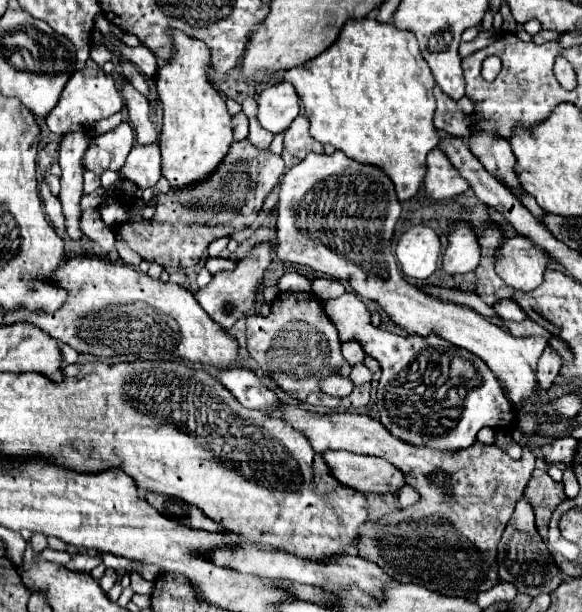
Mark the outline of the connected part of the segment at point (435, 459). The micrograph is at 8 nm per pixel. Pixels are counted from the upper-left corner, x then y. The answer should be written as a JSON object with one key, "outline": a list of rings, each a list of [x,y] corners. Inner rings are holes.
{"outline":[[[282,404],[280,412],[282,420],[290,424],[294,430],[302,432],[318,454],[322,450],[348,450],[354,454],[378,456],[388,460],[404,474],[406,484],[418,490],[420,502],[410,510],[396,510],[384,520],[378,520],[380,526],[408,522],[422,516],[438,516],[452,524],[464,538],[468,538],[478,556],[496,562],[500,536],[514,512],[516,502],[522,498],[522,492],[534,470],[536,458],[530,448],[524,448],[522,460],[512,460],[498,446],[494,444],[488,446],[476,440],[474,446],[460,450],[460,454],[442,454],[440,450],[416,448],[406,442],[400,442],[376,418],[370,418],[368,414],[356,412],[316,414],[300,406],[288,404]],[[506,506],[512,506],[512,510],[506,510]]]}

